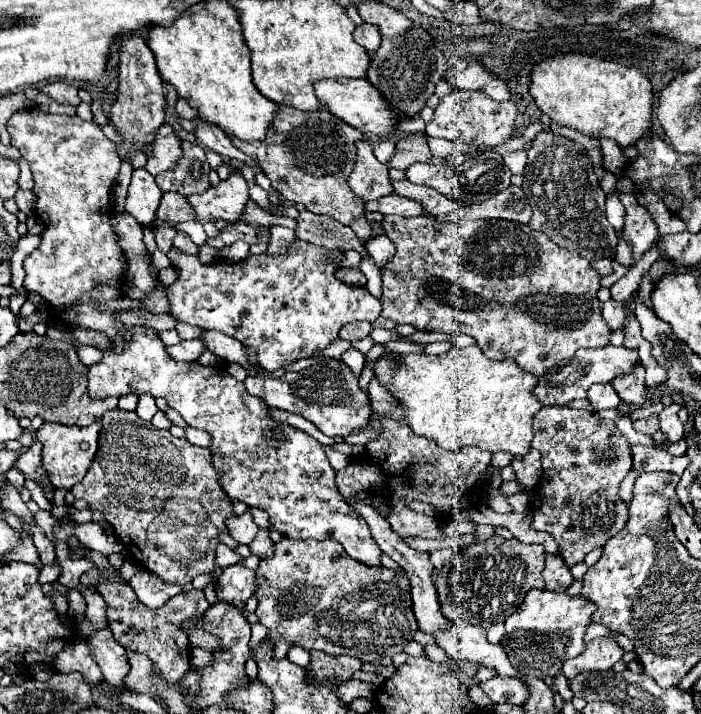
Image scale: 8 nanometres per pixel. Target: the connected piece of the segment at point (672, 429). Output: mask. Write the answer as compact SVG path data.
M672 403L670 407L664 407L660 413L660 429L668 435L668 443L678 443L684 437L684 423L678 419L678 411L682 405Z

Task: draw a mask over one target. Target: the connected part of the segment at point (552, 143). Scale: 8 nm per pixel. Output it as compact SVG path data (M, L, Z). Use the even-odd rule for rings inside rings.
M542 131L534 139L532 149L528 149L522 189L534 211L528 223L532 229L548 235L556 245L586 257L602 277L612 275L618 235L606 219L606 195L580 143L552 131Z

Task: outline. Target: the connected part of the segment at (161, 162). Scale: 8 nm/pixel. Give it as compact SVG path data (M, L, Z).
M164 123L156 135L154 135L154 155L148 159L146 163L146 169L152 173L152 175L158 175L158 173L164 173L168 169L172 169L178 159L182 157L182 147L180 147L180 137L176 135L176 131L172 129L170 123Z

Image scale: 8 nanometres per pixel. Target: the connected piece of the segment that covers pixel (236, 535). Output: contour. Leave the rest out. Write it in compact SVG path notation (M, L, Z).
M249 509L240 517L226 520L226 526L232 537L240 544L248 545L255 538L259 527L254 523Z

